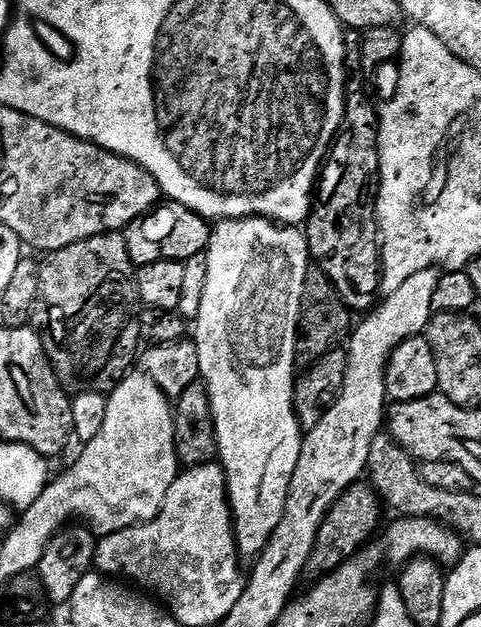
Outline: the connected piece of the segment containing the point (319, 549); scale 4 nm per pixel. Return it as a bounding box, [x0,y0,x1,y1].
[305,483,382,579]

